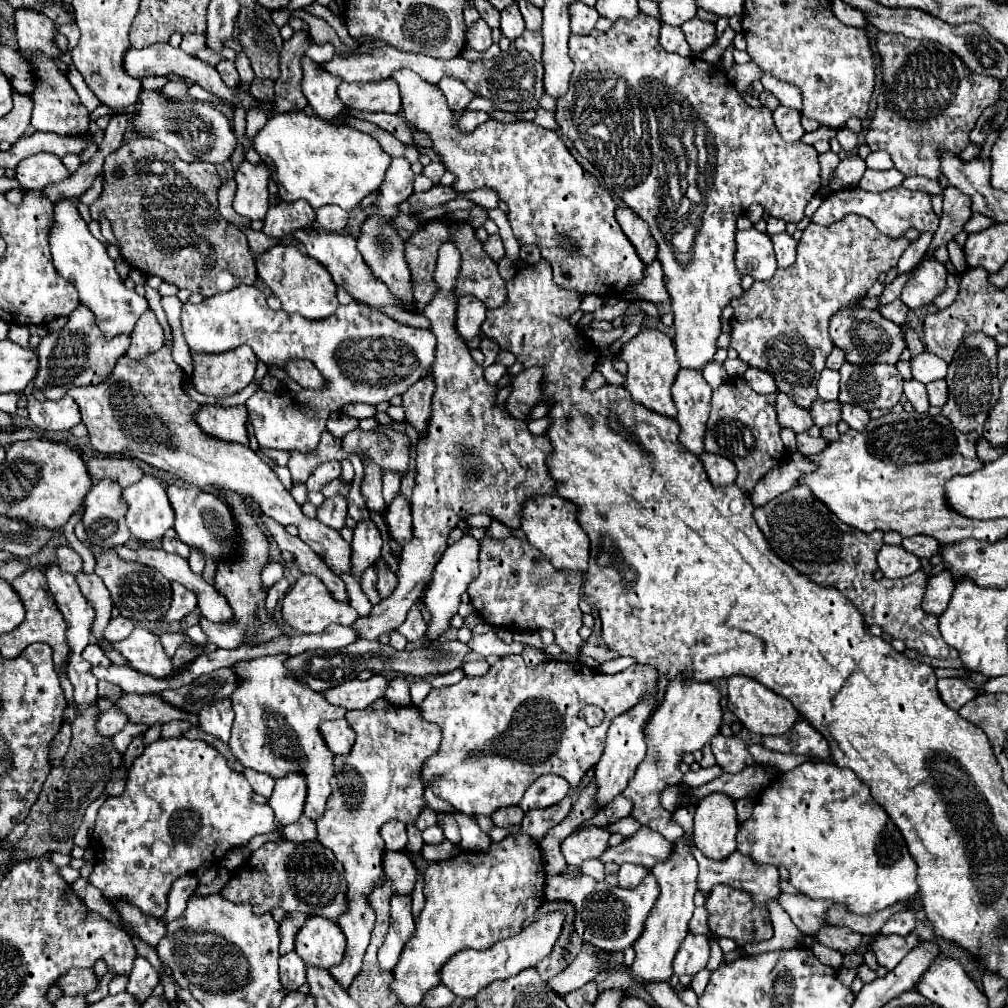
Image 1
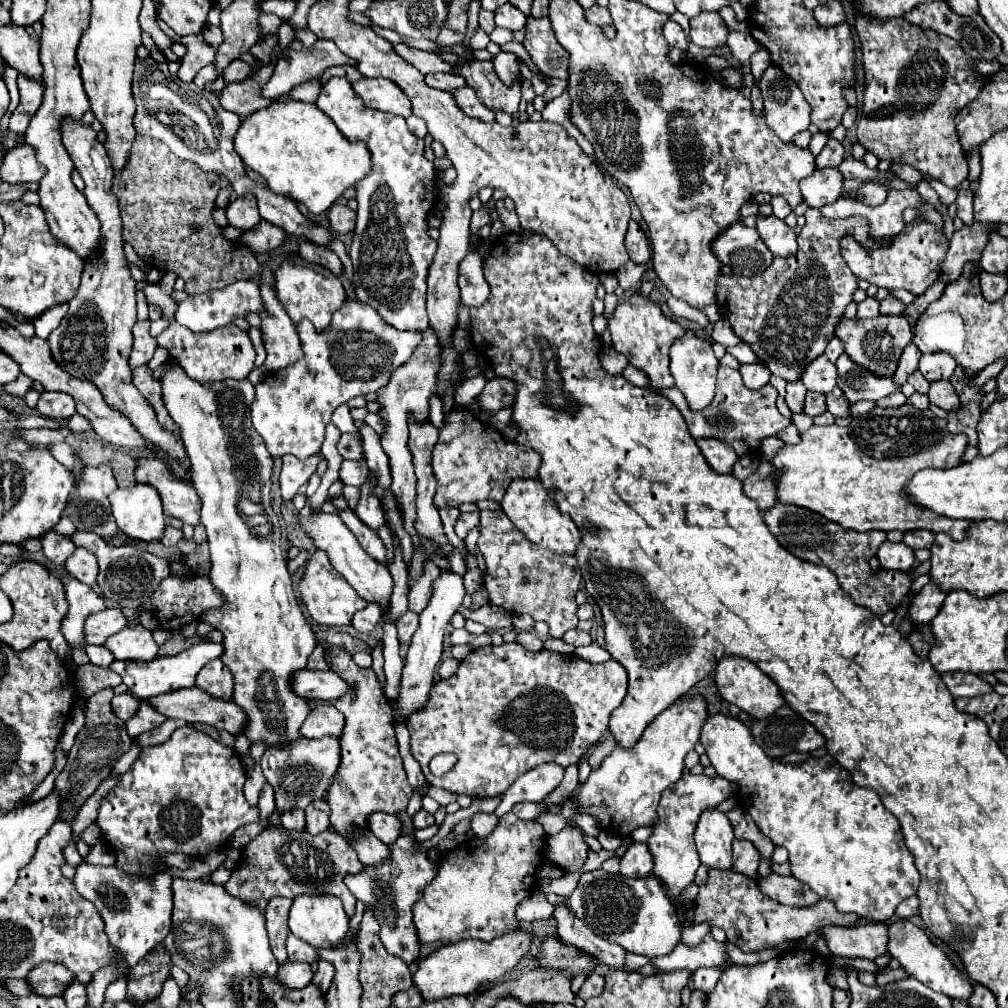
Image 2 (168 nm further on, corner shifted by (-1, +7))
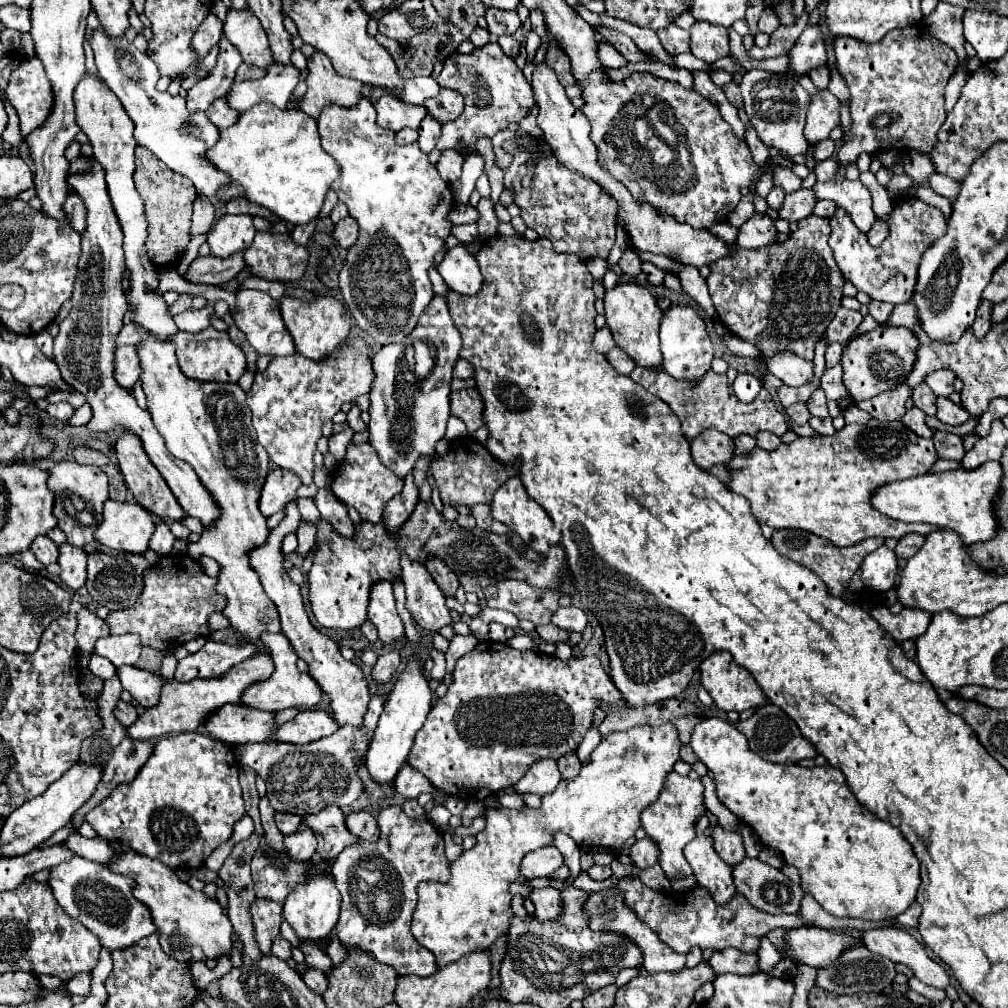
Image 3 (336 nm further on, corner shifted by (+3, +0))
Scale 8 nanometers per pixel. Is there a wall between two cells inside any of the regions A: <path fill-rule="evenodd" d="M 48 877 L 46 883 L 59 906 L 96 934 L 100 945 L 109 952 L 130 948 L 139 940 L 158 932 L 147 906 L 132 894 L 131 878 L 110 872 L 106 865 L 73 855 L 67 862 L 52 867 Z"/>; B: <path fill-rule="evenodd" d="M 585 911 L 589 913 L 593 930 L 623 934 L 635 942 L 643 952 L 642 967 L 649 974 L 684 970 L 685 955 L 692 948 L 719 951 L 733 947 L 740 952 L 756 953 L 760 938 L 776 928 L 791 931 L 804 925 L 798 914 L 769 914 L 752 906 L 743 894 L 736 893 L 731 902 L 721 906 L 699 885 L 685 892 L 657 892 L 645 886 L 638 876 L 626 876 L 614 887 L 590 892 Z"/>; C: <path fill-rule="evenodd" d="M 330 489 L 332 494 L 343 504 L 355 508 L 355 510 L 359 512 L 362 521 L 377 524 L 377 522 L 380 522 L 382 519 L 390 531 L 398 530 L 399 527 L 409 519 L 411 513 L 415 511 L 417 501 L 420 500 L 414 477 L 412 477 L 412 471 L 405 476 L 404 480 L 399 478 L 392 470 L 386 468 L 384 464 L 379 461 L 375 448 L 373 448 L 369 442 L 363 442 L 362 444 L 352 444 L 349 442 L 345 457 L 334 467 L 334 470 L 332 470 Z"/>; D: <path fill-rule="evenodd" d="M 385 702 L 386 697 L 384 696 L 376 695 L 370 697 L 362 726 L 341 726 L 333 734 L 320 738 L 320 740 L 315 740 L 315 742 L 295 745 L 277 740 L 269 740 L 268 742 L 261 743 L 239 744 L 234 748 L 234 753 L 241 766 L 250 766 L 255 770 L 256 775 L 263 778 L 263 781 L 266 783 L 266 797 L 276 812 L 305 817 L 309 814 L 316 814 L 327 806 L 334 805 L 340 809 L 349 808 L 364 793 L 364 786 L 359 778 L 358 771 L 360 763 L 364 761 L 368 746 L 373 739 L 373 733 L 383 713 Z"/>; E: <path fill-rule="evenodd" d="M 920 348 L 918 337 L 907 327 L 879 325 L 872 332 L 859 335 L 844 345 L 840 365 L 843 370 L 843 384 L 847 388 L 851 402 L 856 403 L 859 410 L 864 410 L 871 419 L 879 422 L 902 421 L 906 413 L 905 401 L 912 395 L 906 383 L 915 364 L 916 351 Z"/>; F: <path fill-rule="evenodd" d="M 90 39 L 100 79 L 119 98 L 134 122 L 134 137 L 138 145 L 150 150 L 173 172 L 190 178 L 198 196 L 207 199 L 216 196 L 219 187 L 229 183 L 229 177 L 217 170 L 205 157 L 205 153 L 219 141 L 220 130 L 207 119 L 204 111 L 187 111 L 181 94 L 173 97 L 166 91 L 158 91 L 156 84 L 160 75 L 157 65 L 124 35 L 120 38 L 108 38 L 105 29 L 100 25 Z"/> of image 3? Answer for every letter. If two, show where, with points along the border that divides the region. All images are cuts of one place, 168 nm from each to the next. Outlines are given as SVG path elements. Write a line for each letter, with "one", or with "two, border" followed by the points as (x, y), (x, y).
A: one
B: two, border (613, 887), (622, 896), (623, 902), (661, 941), (684, 955)
C: two, border (404, 480), (400, 492), (385, 505), (382, 518)
D: one
E: two, border (905, 383), (903, 382), (893, 389), (882, 391), (875, 397), (862, 399), (856, 403)
F: one

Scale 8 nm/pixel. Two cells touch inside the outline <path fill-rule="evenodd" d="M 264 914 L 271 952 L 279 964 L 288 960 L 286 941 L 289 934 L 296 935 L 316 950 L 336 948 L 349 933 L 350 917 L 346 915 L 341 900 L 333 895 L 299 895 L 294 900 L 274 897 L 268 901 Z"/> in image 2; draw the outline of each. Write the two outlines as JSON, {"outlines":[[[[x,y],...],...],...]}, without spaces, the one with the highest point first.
{"outlines":[[[[299,895],[293,900],[289,911],[288,927],[290,934],[316,949],[336,948],[349,933],[349,919],[342,902],[333,895],[308,896]]],[[[274,897],[268,901],[267,908],[264,911],[271,952],[279,964],[288,960],[286,941],[290,934],[288,917],[292,904],[293,899]]]]}

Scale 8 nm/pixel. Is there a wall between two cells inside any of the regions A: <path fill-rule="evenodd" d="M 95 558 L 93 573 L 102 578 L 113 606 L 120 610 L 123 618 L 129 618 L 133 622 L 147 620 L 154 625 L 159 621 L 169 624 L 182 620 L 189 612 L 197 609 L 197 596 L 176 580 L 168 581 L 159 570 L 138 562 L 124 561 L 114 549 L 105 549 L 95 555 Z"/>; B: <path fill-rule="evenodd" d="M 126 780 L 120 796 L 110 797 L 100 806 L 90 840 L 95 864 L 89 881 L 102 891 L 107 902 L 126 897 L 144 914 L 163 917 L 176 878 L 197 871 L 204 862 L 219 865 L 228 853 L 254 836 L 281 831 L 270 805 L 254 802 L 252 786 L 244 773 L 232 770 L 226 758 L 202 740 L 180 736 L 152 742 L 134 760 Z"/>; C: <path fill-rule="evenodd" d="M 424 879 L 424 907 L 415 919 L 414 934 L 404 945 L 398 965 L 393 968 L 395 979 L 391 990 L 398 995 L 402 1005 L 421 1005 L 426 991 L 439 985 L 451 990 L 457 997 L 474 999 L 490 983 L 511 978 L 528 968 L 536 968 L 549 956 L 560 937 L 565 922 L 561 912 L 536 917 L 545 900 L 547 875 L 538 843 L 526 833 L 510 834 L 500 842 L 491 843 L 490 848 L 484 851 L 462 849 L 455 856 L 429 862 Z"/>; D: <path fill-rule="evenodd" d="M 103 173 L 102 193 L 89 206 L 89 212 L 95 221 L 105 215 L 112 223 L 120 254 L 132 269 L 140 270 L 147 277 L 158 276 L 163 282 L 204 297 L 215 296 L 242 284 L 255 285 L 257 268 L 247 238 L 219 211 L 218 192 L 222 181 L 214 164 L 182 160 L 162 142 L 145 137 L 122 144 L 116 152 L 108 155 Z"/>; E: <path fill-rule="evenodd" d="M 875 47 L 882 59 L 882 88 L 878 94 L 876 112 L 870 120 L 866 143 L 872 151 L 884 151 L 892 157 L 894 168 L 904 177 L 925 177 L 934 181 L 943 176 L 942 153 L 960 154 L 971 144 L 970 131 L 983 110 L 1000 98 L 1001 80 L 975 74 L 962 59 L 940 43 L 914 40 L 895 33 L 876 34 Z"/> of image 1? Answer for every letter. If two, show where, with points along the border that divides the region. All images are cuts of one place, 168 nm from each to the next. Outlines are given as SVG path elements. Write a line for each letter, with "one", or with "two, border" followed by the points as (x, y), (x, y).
A: two, border (171, 581), (169, 583), (171, 600), (167, 609), (159, 617), (159, 620)
B: one
C: two, border (536, 917), (513, 935), (505, 937), (489, 948), (459, 950), (438, 971), (440, 984)
D: one
E: one

